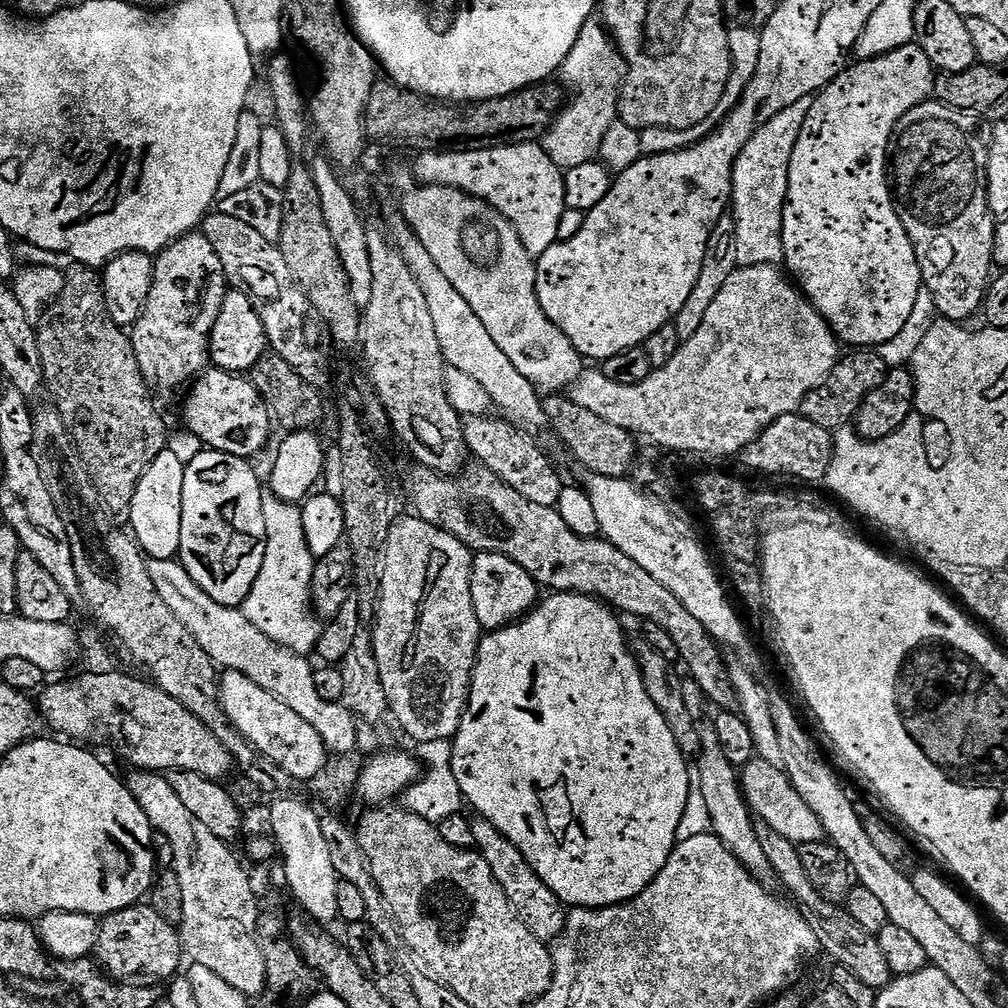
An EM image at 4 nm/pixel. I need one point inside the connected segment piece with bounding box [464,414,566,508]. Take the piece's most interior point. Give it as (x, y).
(501, 446)

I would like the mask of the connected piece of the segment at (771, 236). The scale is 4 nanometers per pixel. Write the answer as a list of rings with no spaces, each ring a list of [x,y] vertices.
[[[807,96],[794,102],[794,106],[786,106],[782,114],[774,114],[774,118],[770,118],[770,122],[760,127],[738,154],[732,171],[730,215],[732,221],[736,223],[739,267],[784,264],[782,222],[784,204],[788,200],[790,158],[794,154],[794,146],[798,142],[802,122],[806,122],[806,114],[810,110],[812,101],[813,97]]]

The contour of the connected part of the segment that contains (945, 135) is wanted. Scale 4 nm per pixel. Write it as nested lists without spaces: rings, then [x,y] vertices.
[[[925,102],[914,106],[914,110],[910,110],[910,114],[906,114],[898,122],[898,126],[892,137],[890,145],[890,176],[894,181],[896,213],[906,230],[906,234],[910,238],[910,242],[914,246],[914,254],[918,258],[923,287],[928,288],[930,294],[933,295],[933,298],[936,300],[937,313],[943,319],[968,322],[968,319],[975,312],[977,315],[981,311],[984,303],[984,295],[988,293],[988,286],[994,275],[992,251],[994,250],[994,234],[996,233],[997,221],[994,219],[988,205],[988,153],[985,145],[983,143],[980,145],[979,138],[974,133],[967,132],[956,119],[958,119],[957,113],[946,104]]]

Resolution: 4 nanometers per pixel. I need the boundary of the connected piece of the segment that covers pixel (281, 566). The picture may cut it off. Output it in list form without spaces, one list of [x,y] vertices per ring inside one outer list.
[[[265,494],[262,498],[262,518],[266,518],[266,554],[262,558],[262,570],[258,570],[258,578],[244,599],[242,611],[266,638],[278,642],[291,652],[312,654],[316,651],[316,643],[320,637],[322,620],[314,611],[312,603],[312,575],[316,569],[317,557],[312,555],[306,542],[306,530],[302,528],[302,514],[295,504],[288,504],[277,496]]]

